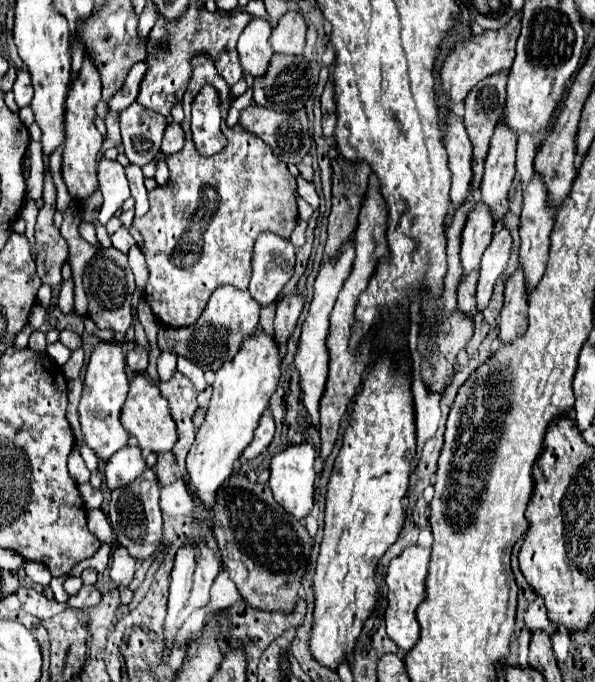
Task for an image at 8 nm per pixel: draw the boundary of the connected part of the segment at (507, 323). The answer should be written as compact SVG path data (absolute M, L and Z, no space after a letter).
M518 268L506 282L504 306L498 320L498 338L502 344L510 344L526 332L526 288L522 280L522 268Z

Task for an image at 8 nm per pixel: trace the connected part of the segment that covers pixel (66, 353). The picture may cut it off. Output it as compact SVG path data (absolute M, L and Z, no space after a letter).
M54 342L46 348L46 354L58 364L58 366L64 366L66 360L70 358L70 350L66 350L66 346L62 346L60 342Z

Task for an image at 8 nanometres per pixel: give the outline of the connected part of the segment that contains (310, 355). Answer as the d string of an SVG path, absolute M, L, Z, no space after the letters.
M346 242L346 248L342 248L342 252L326 262L320 272L318 272L318 278L314 282L314 298L310 302L310 310L308 310L308 316L302 324L302 336L298 340L298 350L296 350L296 356L294 356L294 366L298 370L298 376L300 376L300 390L302 390L302 404L306 406L308 410L308 418L310 418L310 426L320 430L320 412L318 412L318 404L320 404L320 398L322 398L322 392L324 392L324 384L326 384L326 376L328 376L328 356L326 356L326 334L328 334L328 318L330 318L330 312L334 308L334 302L336 302L336 296L346 280L346 276L350 274L350 264L354 260L354 242Z

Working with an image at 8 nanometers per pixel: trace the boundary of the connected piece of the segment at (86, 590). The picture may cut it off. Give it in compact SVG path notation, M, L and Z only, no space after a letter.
M84 584L80 588L78 594L70 596L70 600L66 602L70 608L90 608L94 604L98 604L98 600L102 598L100 590L94 586L94 584Z

